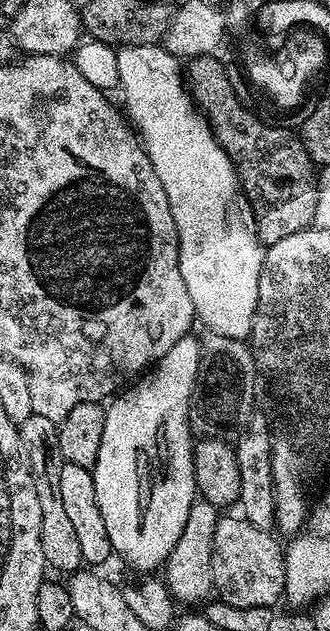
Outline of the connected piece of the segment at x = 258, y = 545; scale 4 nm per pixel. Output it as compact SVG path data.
M242 516L220 517L213 532L213 584L218 601L233 608L278 607L285 588L285 546L278 540L271 530L257 528Z

